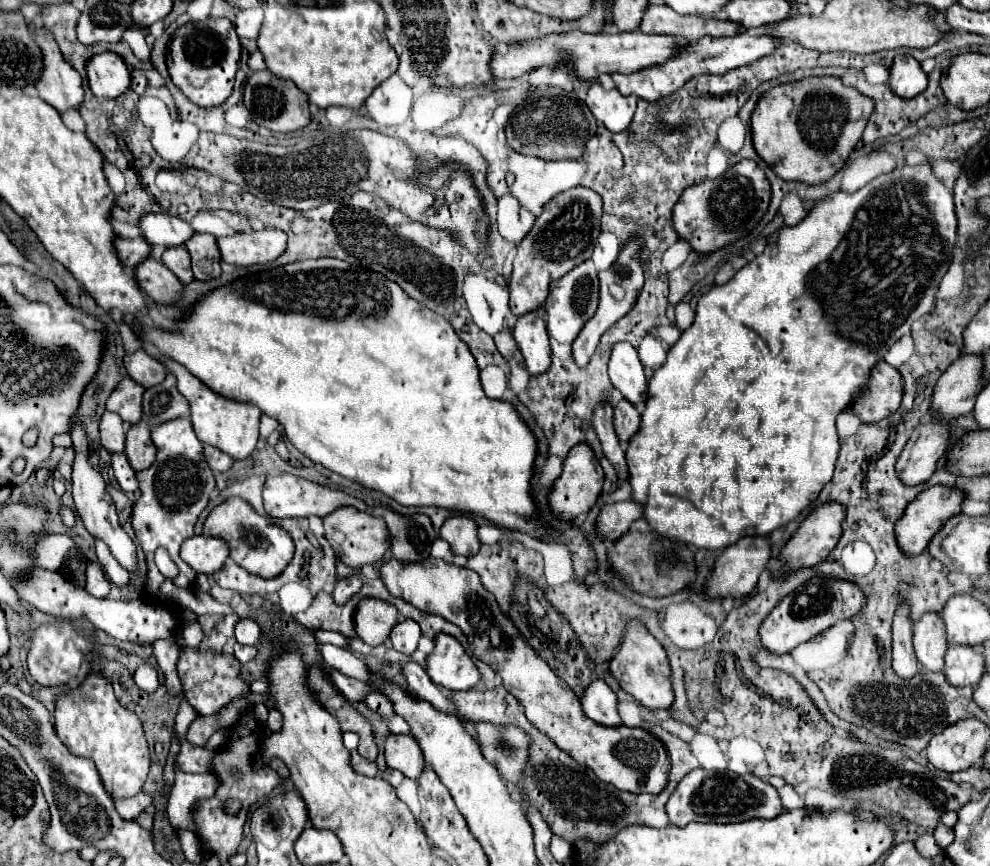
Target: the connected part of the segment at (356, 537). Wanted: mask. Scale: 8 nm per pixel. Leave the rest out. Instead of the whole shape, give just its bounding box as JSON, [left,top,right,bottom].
[323,508,391,568]

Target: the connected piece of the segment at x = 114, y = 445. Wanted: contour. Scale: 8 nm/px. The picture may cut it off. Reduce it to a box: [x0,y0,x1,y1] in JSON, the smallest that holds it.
[101,412,125,452]

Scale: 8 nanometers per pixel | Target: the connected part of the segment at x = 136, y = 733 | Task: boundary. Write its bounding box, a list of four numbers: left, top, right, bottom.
[53,674,150,800]

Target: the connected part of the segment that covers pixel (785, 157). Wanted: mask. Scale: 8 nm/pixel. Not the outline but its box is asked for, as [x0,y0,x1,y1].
[751,76,875,184]

